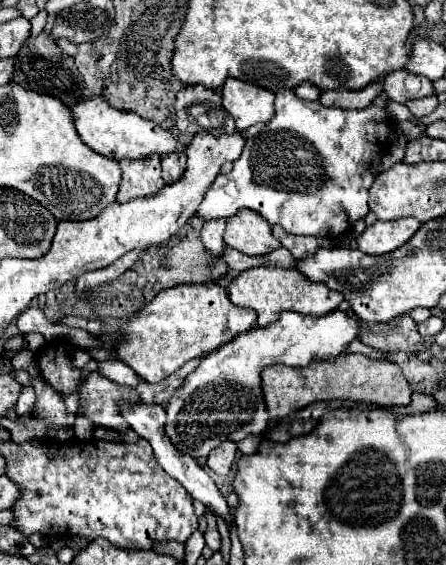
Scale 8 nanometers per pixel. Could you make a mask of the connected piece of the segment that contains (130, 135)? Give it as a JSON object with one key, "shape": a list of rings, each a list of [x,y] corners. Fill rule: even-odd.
{"shape":[[[93,97],[89,101],[81,101],[71,107],[73,117],[75,117],[75,127],[79,137],[97,153],[111,157],[115,161],[121,159],[141,159],[141,157],[151,157],[159,155],[165,157],[169,153],[185,153],[187,145],[179,143],[171,131],[155,125],[153,121],[147,121],[139,117],[137,113],[129,111],[117,111],[113,109],[105,99]]]}

